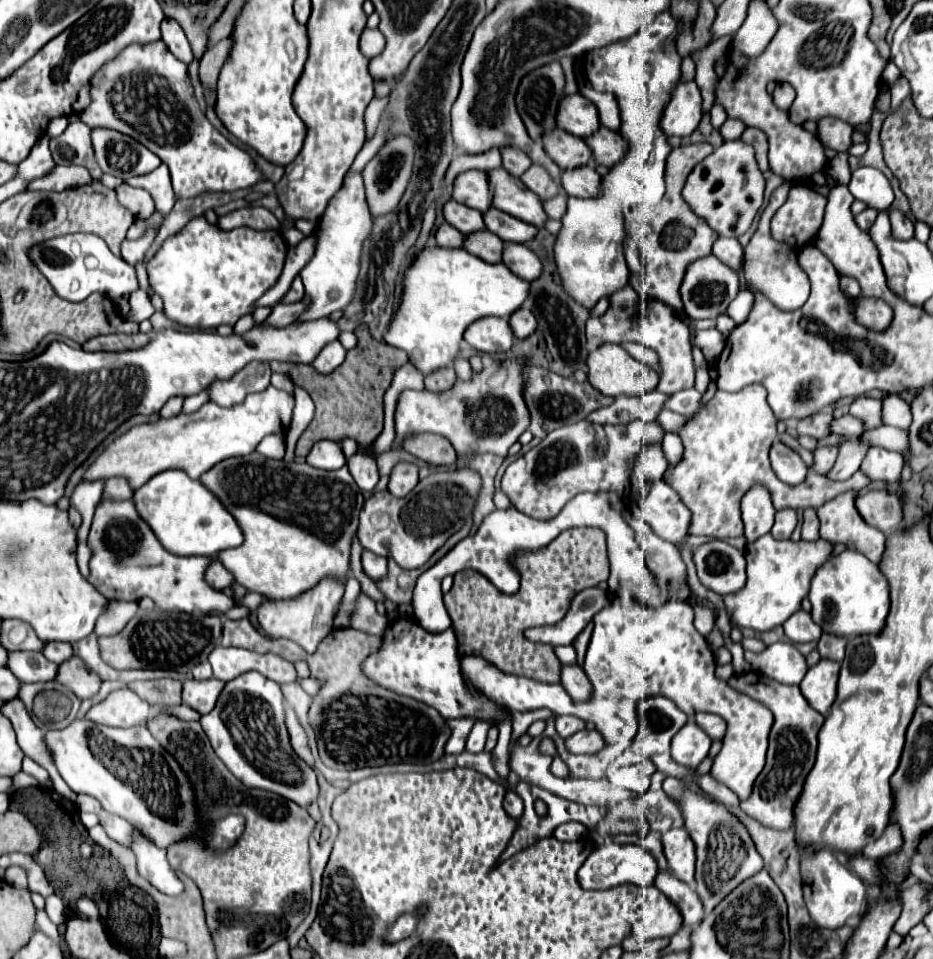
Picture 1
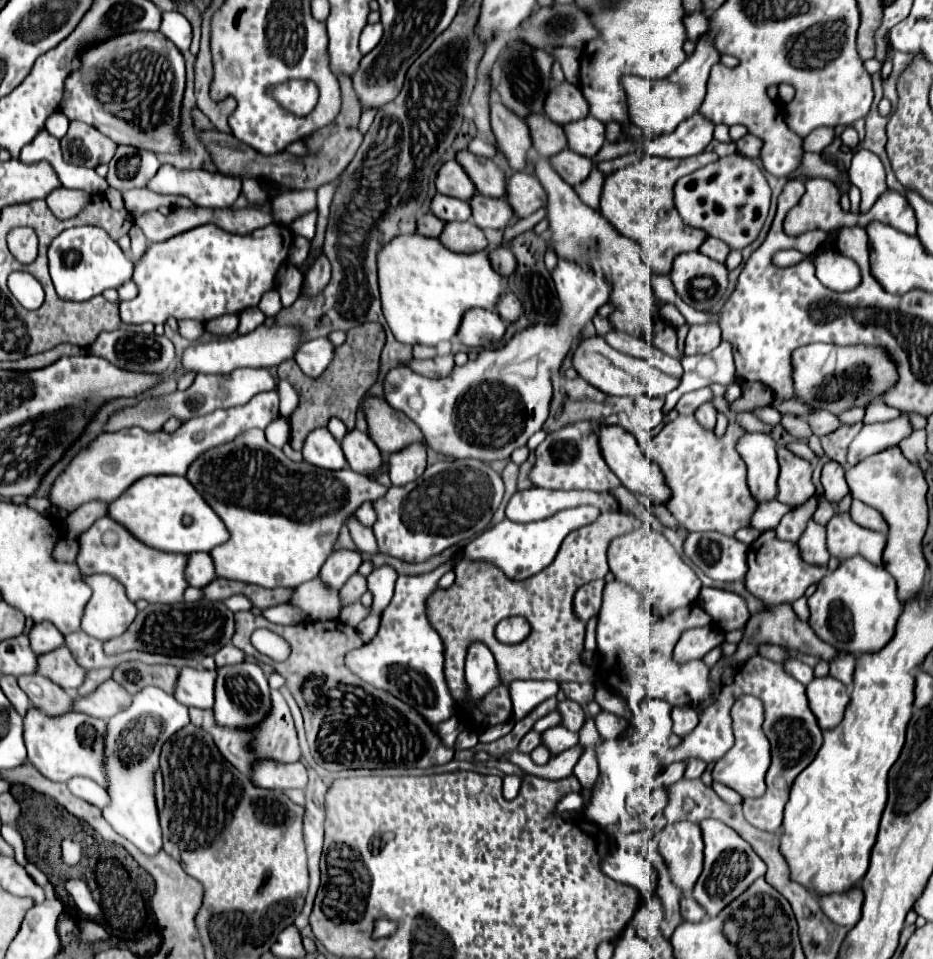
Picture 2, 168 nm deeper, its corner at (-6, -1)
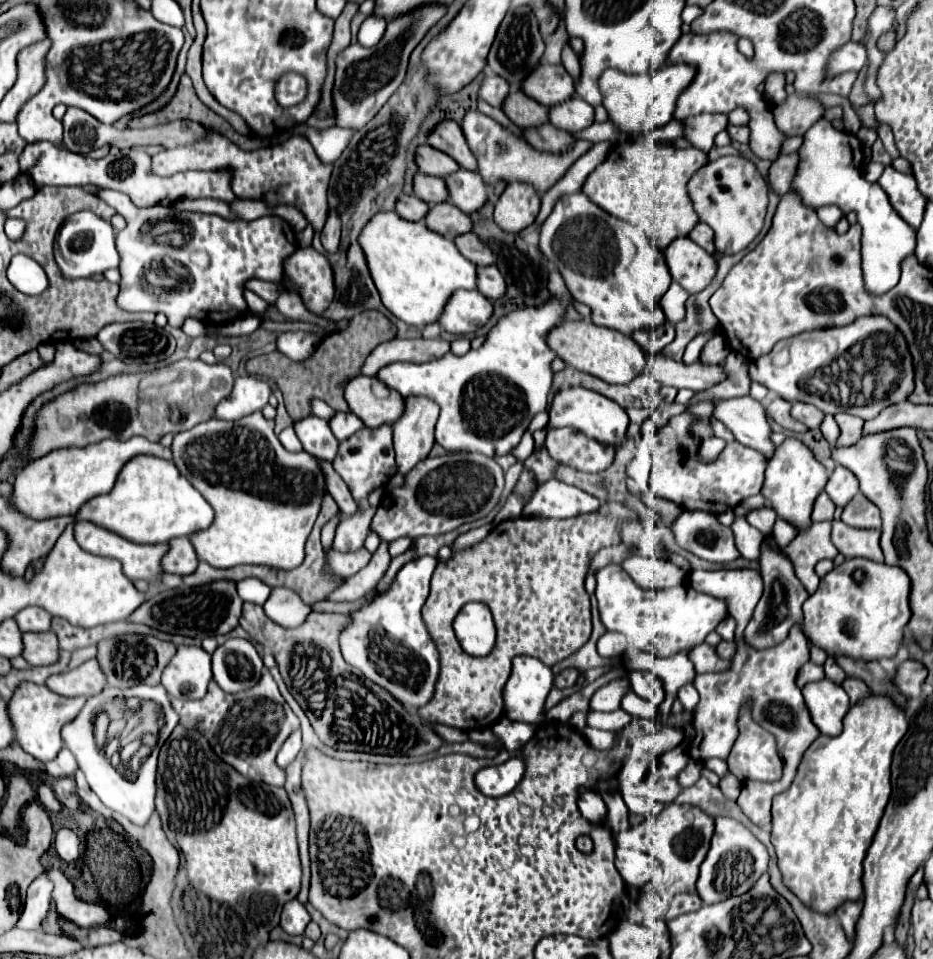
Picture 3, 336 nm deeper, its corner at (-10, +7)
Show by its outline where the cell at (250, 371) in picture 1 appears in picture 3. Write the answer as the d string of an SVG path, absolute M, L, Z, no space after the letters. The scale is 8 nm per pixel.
M183 359L149 373L117 375L101 383L79 385L75 391L57 397L41 409L31 457L39 459L53 449L85 447L101 439L141 435L149 441L159 441L165 433L181 433L201 421L209 421L215 405L231 395L235 379L237 375L231 367L221 361L207 365L199 359Z

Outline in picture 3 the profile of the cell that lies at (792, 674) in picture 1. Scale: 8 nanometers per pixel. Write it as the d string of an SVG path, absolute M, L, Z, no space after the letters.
M807 661L801 669L799 669L799 675L797 675L797 685L803 687L805 683L811 683L811 681L817 681L817 679L823 679L825 673L823 673L823 667L821 665L815 665L811 661Z

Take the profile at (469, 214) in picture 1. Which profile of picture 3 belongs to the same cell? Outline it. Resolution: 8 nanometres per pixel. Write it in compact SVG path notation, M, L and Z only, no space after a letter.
M417 173L415 179L413 179L413 187L415 187L415 195L419 199L423 199L429 207L445 203L449 199L447 183L441 177L431 177L431 175L425 175L425 173Z

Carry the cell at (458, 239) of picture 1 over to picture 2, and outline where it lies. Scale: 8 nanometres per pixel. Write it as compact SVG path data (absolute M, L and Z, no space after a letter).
M425 213L421 219L417 219L417 233L425 237L439 237L443 229L441 219L437 219L433 213Z

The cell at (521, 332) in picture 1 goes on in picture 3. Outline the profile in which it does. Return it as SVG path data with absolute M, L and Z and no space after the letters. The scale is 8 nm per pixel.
M481 267L481 279L479 281L479 291L491 299L497 301L505 295L505 279L497 267Z

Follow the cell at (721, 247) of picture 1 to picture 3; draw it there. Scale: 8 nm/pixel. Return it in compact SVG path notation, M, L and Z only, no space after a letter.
M697 223L697 227L689 233L689 237L701 245L703 249L707 249L709 253L715 253L715 233L711 227L707 227L707 223Z

